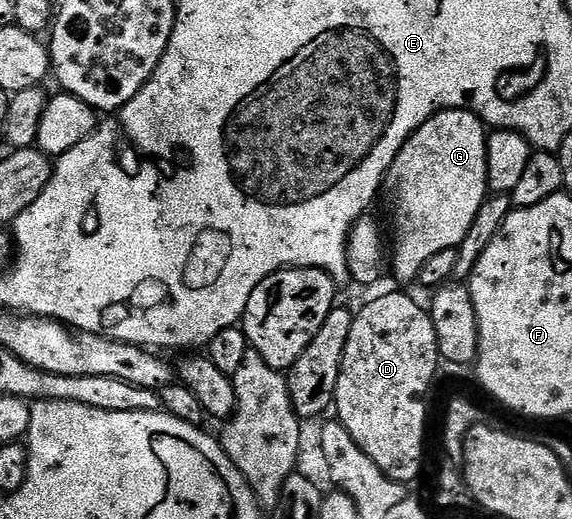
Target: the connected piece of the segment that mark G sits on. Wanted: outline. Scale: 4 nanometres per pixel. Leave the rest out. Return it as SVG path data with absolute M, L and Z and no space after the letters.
M444 109L435 113L429 121L422 123L406 139L398 151L394 163L388 168L386 193L392 200L392 229L396 238L390 241L390 273L400 281L413 281L419 278L422 263L438 255L438 251L456 249L466 239L478 207L482 207L485 197L489 196L488 176L486 175L486 143L488 133L480 118L469 109Z

